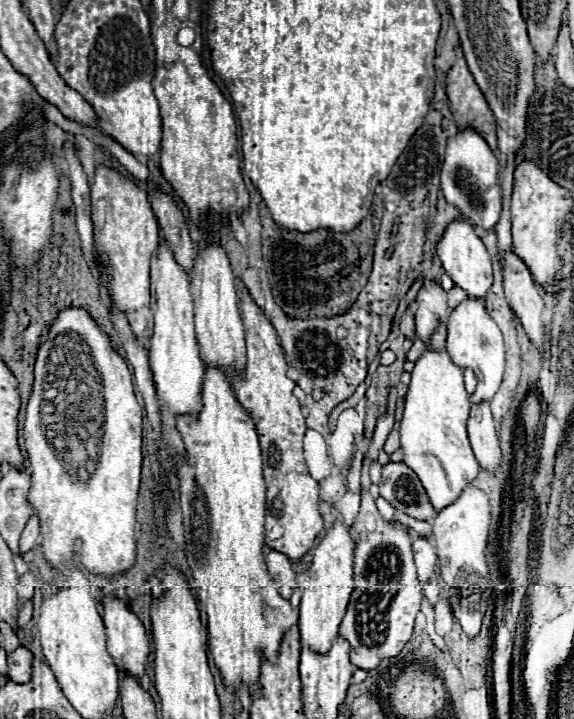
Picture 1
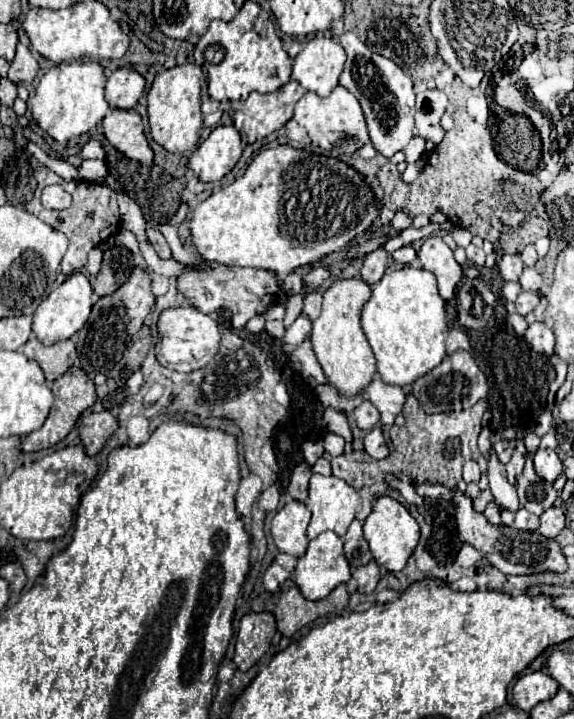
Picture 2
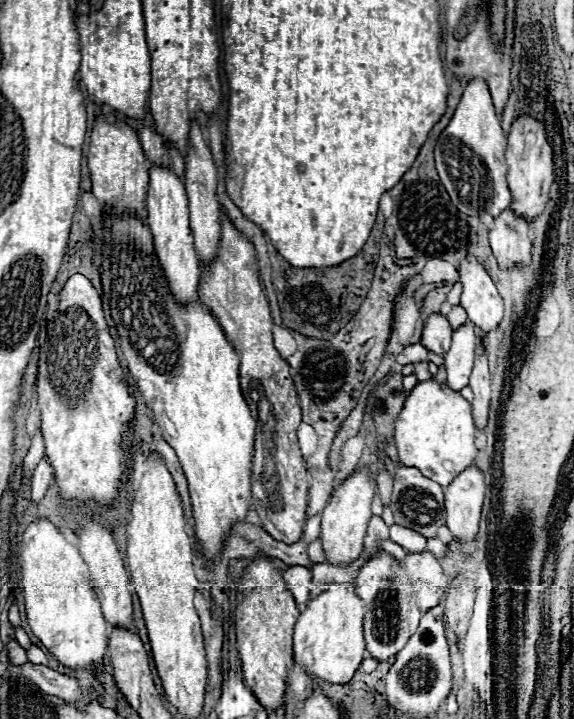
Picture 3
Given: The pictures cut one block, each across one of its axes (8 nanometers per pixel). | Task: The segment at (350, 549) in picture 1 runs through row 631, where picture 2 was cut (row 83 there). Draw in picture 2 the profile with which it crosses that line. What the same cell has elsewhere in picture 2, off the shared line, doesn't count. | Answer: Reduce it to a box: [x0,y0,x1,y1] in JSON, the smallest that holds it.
[292,36,346,98]

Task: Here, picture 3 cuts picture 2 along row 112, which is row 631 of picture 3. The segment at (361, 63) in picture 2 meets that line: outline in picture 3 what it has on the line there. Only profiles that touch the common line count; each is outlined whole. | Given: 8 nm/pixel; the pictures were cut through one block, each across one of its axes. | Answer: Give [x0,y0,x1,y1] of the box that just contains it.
[356,554,422,660]

